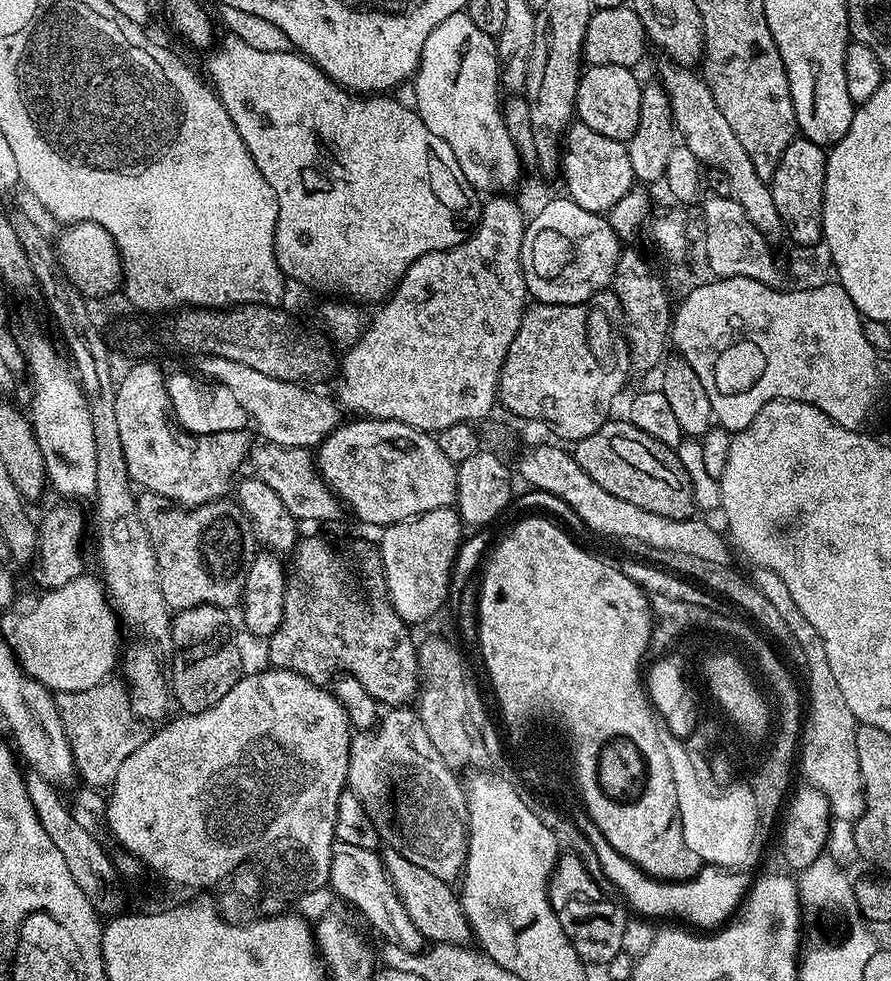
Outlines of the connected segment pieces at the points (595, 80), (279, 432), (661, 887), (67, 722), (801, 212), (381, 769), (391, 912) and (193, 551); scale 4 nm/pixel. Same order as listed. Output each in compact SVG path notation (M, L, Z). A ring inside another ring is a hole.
M588 66L583 69L578 94L576 116L579 123L606 134L606 138L627 141L638 130L638 110L642 110L642 80L631 68L622 66Z
M201 356L195 361L195 371L201 377L207 378L209 381L233 388L237 396L240 396L241 403L248 408L247 413L251 420L251 427L256 427L256 432L261 437L261 441L269 444L276 444L284 448L309 448L315 450L320 447L320 443L334 431L339 428L342 423L342 409L335 399L327 400L324 396L319 396L316 392L311 392L311 387L305 386L300 382L291 380L279 380L278 378L270 378L270 374L262 374L259 370L250 370L250 366L242 366L242 362L230 362L226 358L218 358L217 356Z
M576 806L570 815L570 820L587 842L590 842L595 854L598 854L602 876L605 876L624 895L623 903L629 909L632 907L634 911L641 912L644 916L664 920L660 922L683 922L696 930L716 930L727 925L733 919L732 911L736 907L737 911L745 903L750 891L750 876L748 880L744 870L709 866L688 880L657 880L655 876L643 872L637 864L630 862L630 858L618 854L618 850L614 850L614 846L606 842L606 834L598 830L598 826L588 817L583 807Z
M109 678L90 690L55 693L58 718L62 718L62 730L70 742L79 779L97 790L107 789L116 781L118 766L122 766L146 738L146 724L137 719L132 710L129 687L127 683L119 682Z
M797 138L786 146L786 154L778 162L778 170L774 170L770 187L774 194L774 207L778 209L778 218L783 235L789 236L797 248L812 248L821 243L824 235L824 183L826 182L826 162L828 152L823 147L803 138Z
M405 706L402 708L388 708L387 711L379 717L375 728L360 730L352 737L352 745L350 746L350 762L348 763L348 782L347 787L362 802L362 806L366 806L366 814L370 814L370 822L374 822L374 826L378 830L381 841L391 851L402 854L402 858L410 858L410 862L422 866L422 870L430 870L430 874L434 874L437 878L449 882L456 882L461 879L464 863L468 857L468 798L466 795L465 785L459 780L457 773L448 763L438 754L438 750L434 750L434 742L430 742L430 734L426 734L426 726L422 726L422 718L419 711L415 707Z
M337 842L332 847L328 884L339 899L341 896L342 899L349 900L368 919L369 926L380 932L381 941L398 946L407 952L418 952L425 947L424 936L418 930L418 926L410 922L410 914L406 914L402 898L398 898L394 890L379 851L362 850L362 846L346 846Z
M141 491L136 497L138 518L149 534L150 544L157 559L158 578L161 579L162 596L169 609L183 610L209 604L225 610L239 605L244 598L246 574L258 551L256 529L250 518L232 498L221 498L197 508L182 508L153 492Z

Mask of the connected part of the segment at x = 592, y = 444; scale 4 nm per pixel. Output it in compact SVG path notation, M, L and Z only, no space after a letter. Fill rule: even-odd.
M609 418L590 434L590 438L575 441L574 455L578 466L586 470L602 490L614 494L614 498L622 498L622 502L642 506L642 510L662 514L662 518L689 519L698 507L690 475L679 461L676 449L658 442L658 438L650 438L650 434L642 434L642 430L629 424L627 419L616 419Z

